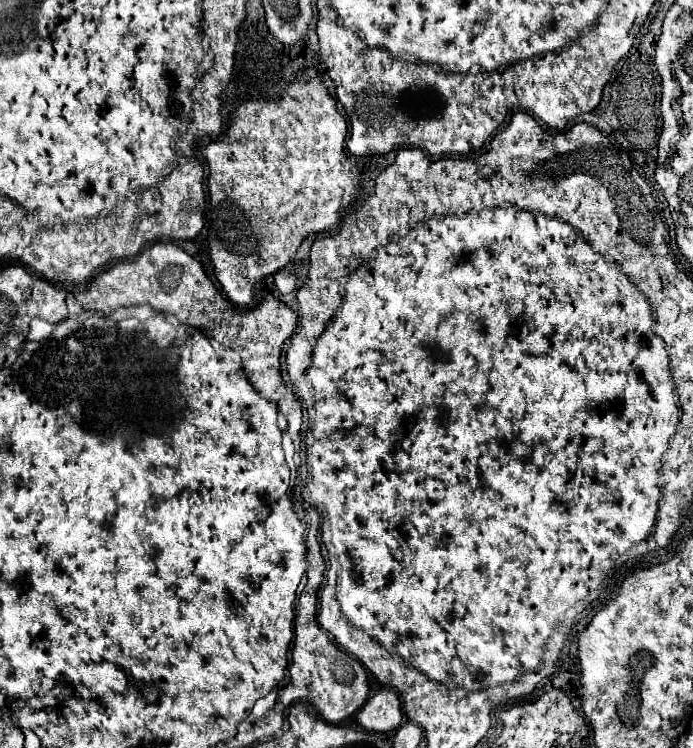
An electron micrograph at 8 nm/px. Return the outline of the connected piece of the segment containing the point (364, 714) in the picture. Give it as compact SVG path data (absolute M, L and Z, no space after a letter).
M381 690L365 702L357 714L357 720L371 732L391 732L391 728L399 728L403 714L397 694L391 690Z

